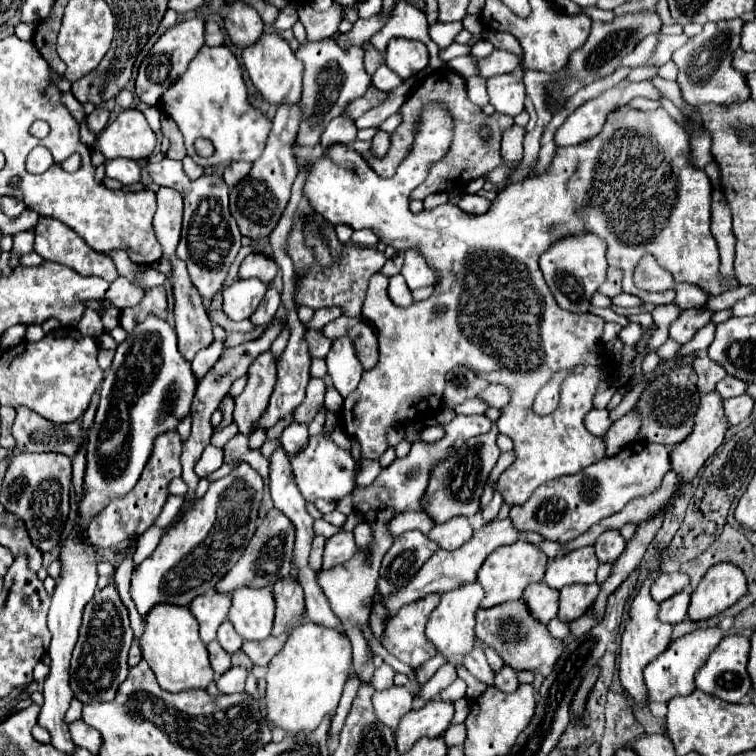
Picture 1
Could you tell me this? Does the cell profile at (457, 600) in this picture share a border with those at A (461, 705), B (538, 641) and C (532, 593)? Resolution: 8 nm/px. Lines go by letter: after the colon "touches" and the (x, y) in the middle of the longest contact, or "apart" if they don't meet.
A: apart
B: touches (475, 622)
C: apart

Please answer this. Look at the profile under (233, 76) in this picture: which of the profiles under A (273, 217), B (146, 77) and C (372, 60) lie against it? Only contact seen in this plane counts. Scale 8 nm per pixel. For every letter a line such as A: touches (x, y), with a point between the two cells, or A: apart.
A: touches (265, 143)
B: touches (181, 75)
C: apart

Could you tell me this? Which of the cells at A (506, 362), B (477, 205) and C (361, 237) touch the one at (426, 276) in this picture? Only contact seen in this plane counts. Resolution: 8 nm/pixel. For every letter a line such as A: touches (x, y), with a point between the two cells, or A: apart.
A: touches (426, 263)
B: apart
C: apart

